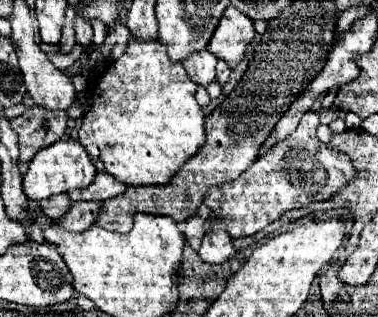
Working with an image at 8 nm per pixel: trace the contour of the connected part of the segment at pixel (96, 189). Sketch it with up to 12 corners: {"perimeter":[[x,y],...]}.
{"perimeter":[[106,172],[82,190],[70,190],[78,200],[108,200],[128,186]]}

